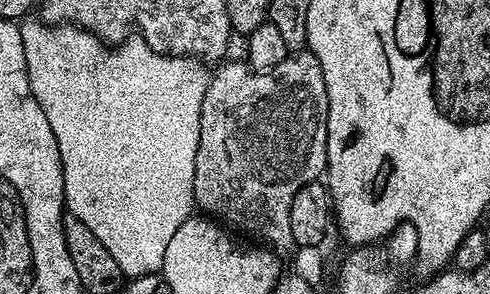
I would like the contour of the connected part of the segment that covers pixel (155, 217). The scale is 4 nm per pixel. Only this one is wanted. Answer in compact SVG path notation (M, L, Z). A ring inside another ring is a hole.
M30 19L21 25L26 73L30 79L32 94L36 102L40 102L40 110L44 110L44 118L48 118L48 126L52 126L52 134L56 134L56 142L60 146L65 211L80 222L84 222L84 226L88 226L88 230L92 230L92 234L100 238L104 250L108 250L108 254L116 258L116 266L120 266L123 277L137 278L161 273L164 250L168 250L172 234L176 234L176 230L180 230L180 226L184 226L184 222L191 219L193 212L190 211L195 211L196 208L194 202L196 146L200 146L200 110L204 106L204 94L210 85L211 69L206 69L209 67L203 61L196 60L192 56L167 56L154 52L141 38L127 38L121 44L109 48L98 37L83 28L69 24L51 26L42 23L41 19Z

